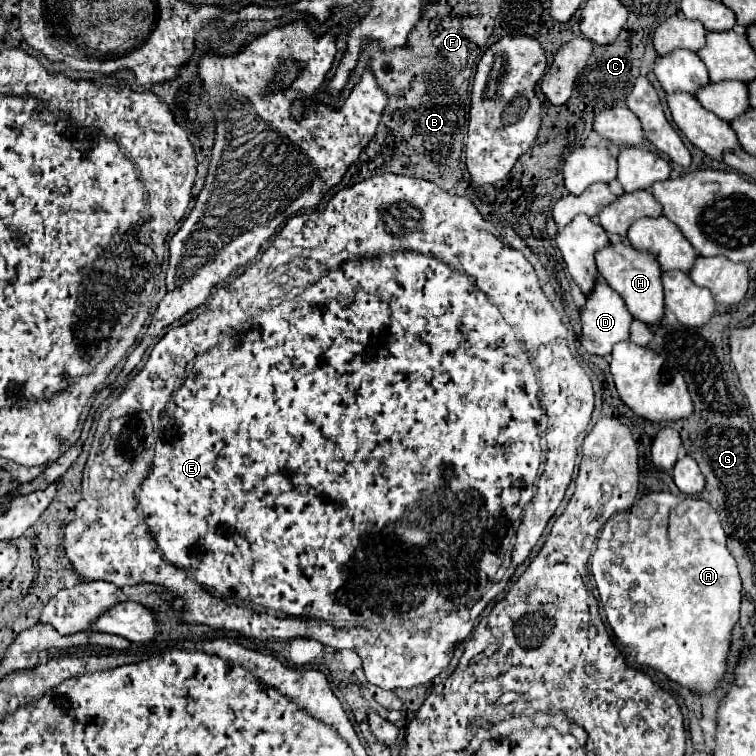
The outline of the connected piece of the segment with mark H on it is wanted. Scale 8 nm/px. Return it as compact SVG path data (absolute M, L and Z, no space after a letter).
M611 242L609 246L601 248L595 254L597 270L605 278L605 282L619 292L619 296L625 300L629 312L633 318L655 324L663 316L663 286L661 286L661 266L657 264L655 256L651 252L641 252L633 248L629 242Z

